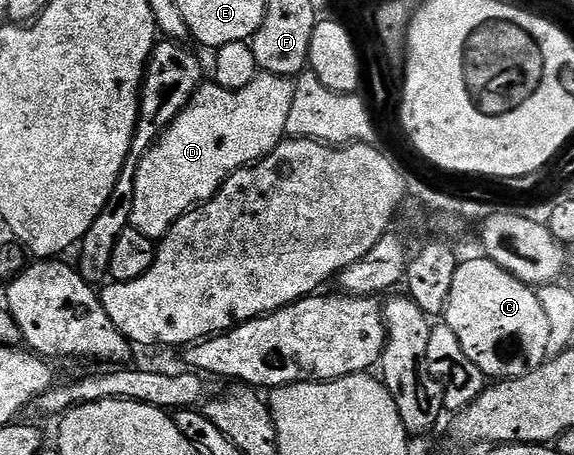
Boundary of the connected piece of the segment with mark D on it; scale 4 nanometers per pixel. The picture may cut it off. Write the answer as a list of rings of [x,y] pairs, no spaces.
[[[262,72],[255,77],[253,84],[245,84],[245,88],[241,88],[240,90],[226,90],[225,88],[221,88],[213,80],[204,81],[191,99],[187,101],[186,108],[175,117],[173,124],[169,124],[169,128],[152,144],[149,152],[145,152],[145,156],[137,168],[137,176],[135,177],[135,187],[133,188],[133,216],[131,217],[130,229],[141,232],[145,236],[152,238],[152,240],[162,239],[163,235],[167,233],[167,229],[182,214],[186,214],[188,210],[210,200],[222,188],[230,174],[235,174],[245,166],[254,166],[266,154],[276,150],[280,142],[284,141],[287,132],[285,120],[289,120],[289,107],[293,104],[294,91],[295,83],[292,79],[286,78],[285,76],[277,76],[276,74],[264,74]]]

